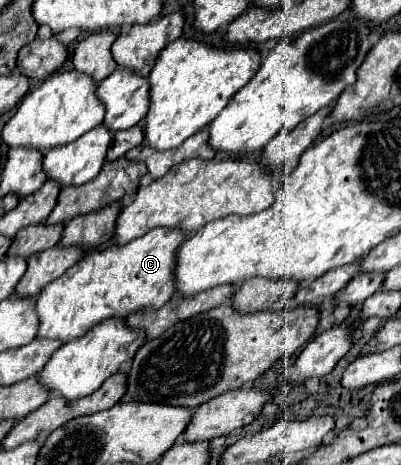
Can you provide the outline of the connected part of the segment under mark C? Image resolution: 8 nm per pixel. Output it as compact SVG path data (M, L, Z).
M155 229L155 231L149 231L145 233L143 237L135 239L135 241L129 241L127 245L111 245L107 249L93 249L89 251L77 265L73 265L65 275L61 275L59 279L51 281L41 293L39 293L39 299L37 299L37 315L39 315L39 333L37 337L47 337L47 339L61 339L63 343L75 339L75 337L81 337L85 335L93 325L97 325L99 321L103 319L109 319L109 317L127 317L129 313L137 311L137 309L159 309L161 305L165 305L171 295L175 293L175 257L177 257L177 249L179 245L183 245L183 241L187 239L187 233L179 233L179 229Z

